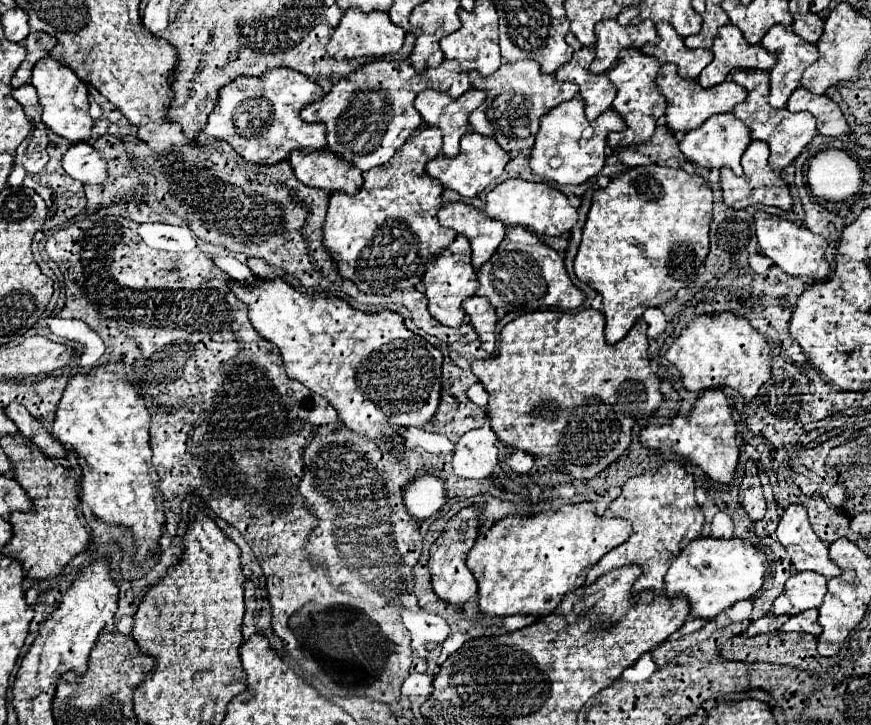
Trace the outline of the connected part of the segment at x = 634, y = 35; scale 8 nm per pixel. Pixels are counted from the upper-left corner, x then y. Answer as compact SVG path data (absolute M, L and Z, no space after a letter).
M601 20L595 26L595 60L589 66L593 74L603 74L617 60L619 50L623 48L641 48L643 44L657 44L659 36L651 20L643 20L635 26L621 26L617 20Z

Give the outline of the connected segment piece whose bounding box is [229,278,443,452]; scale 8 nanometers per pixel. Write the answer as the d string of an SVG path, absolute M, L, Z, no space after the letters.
M257 278L251 284L237 280L229 282L233 294L247 304L249 320L255 330L281 350L283 366L289 378L299 380L311 392L329 400L339 412L339 420L355 434L373 438L381 450L391 450L391 444L381 438L391 438L401 426L423 428L439 406L441 362L443 354L425 338L405 328L397 312L383 310L367 314L355 310L345 300L327 294L303 294L283 278Z

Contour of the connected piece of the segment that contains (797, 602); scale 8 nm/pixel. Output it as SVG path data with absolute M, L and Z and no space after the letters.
M797 572L785 582L781 596L773 602L773 612L793 616L809 608L819 608L825 592L827 592L825 576L813 572Z

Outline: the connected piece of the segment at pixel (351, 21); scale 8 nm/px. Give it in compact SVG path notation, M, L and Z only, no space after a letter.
M349 8L343 12L343 18L337 28L331 30L331 38L327 42L329 56L337 60L345 58L389 58L393 52L397 52L403 46L405 30L391 24L387 12L373 10L373 12L361 12L361 8Z

